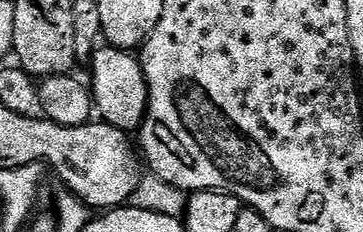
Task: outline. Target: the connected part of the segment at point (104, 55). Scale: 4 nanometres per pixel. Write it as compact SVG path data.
M111 46L97 47L90 61L92 68L92 80L90 79L90 91L94 112L103 123L114 126L118 130L132 134L144 123L144 116L148 113L148 83L144 77L144 71L139 59L131 51Z

